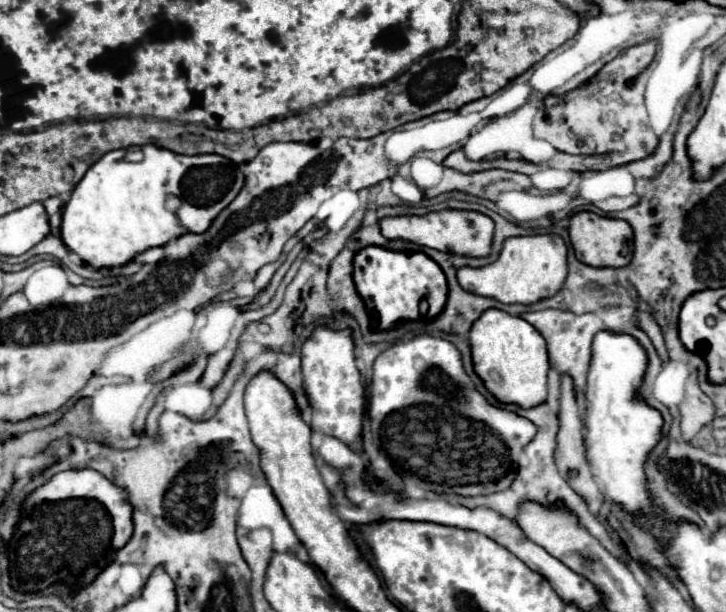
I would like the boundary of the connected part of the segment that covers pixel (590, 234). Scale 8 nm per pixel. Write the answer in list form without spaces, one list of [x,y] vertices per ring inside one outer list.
[[[576,212],[570,218],[570,242],[576,252],[576,258],[588,266],[626,266],[632,258],[634,234],[626,220],[614,220],[606,216],[598,216],[594,212]]]

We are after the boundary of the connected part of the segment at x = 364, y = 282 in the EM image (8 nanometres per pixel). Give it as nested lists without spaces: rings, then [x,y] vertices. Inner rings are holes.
[[[364,248],[354,260],[354,284],[372,314],[374,328],[388,330],[398,324],[398,320],[418,320],[420,302],[428,302],[428,318],[442,312],[447,301],[447,281],[442,268],[428,258],[424,252],[394,252],[386,248]]]

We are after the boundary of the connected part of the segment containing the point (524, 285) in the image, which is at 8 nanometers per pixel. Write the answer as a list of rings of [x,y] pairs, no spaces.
[[[534,234],[506,238],[500,256],[482,268],[462,266],[458,282],[464,290],[496,298],[504,304],[534,304],[542,298],[554,296],[566,280],[566,244],[558,234]]]

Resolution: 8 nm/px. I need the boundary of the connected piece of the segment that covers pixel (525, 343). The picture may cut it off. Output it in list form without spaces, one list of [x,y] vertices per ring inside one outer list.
[[[498,308],[486,310],[470,330],[470,346],[474,370],[500,402],[518,404],[522,408],[532,408],[546,402],[546,382],[550,370],[546,340],[524,318],[512,316]]]

